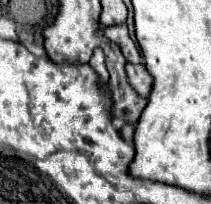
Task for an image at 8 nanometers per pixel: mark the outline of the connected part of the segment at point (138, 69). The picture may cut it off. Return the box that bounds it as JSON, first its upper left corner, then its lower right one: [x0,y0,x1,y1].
[126,64,152,98]

